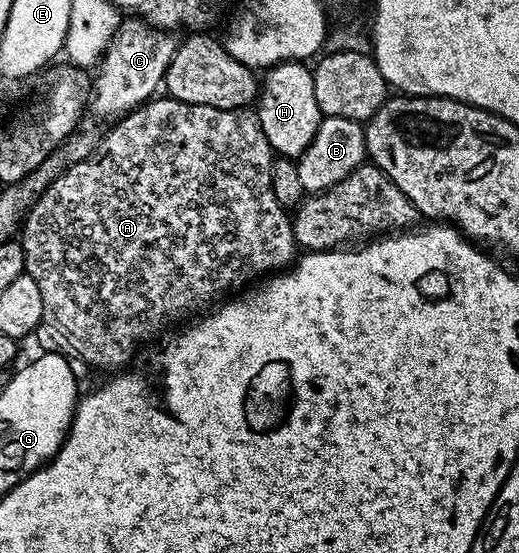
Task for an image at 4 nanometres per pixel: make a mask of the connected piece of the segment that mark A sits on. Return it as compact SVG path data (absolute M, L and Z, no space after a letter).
M151 98L133 111L125 113L115 123L119 124L99 144L93 145L89 156L75 159L75 164L63 176L62 173L55 175L37 203L29 209L20 232L20 243L26 254L25 271L34 279L36 286L40 286L40 294L49 319L51 316L55 326L70 339L71 346L88 363L95 364L98 368L125 369L129 365L126 363L133 358L134 351L145 340L152 339L165 324L170 324L189 312L198 314L209 309L219 298L233 293L237 284L242 284L253 276L262 278L267 274L277 273L285 269L296 256L291 217L287 209L283 208L280 202L276 202L276 194L272 194L272 170L276 153L268 138L264 138L257 111L244 108L220 110L216 106L200 106L169 98L158 99Z

